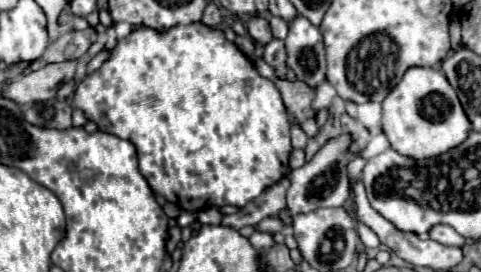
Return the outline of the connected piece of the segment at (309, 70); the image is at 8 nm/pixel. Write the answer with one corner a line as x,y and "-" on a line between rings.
296,16
290,24
286,36
286,64
294,70
294,74
316,88
326,80
326,56
322,34
318,26
312,26
304,16

